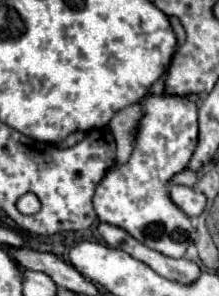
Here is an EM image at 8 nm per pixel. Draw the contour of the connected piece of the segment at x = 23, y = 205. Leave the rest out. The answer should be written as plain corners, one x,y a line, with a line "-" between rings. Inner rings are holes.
26,193
17,201
16,207
21,213
25,215
33,215
39,211
39,199
33,195
33,193

